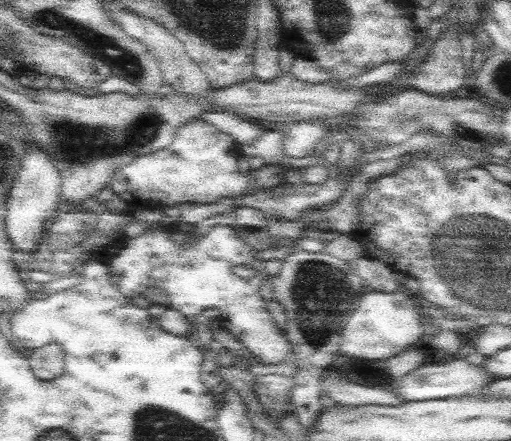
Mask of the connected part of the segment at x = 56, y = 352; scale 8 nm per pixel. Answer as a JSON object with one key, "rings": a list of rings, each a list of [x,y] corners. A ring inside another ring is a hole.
{"rings":[[[60,343],[34,347],[27,358],[34,374],[43,381],[55,379],[64,372],[64,349]]]}

